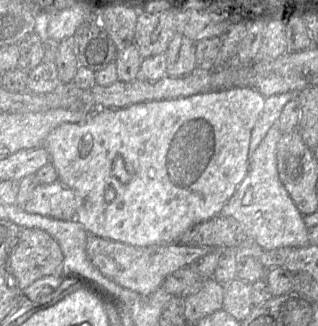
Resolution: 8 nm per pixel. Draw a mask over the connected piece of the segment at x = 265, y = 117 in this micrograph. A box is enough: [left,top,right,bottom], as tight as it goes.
[248,92,298,161]

